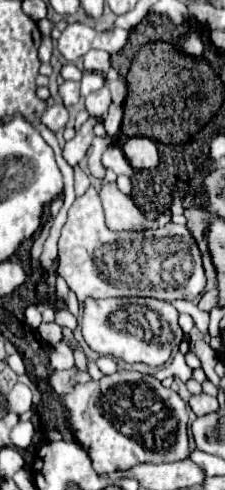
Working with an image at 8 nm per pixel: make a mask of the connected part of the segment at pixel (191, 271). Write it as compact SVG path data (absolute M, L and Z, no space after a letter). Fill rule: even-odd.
M89 187L85 191L85 195L77 197L75 203L69 209L69 219L61 231L59 237L59 275L67 281L67 285L77 293L79 303L83 303L87 297L95 297L95 299L103 299L103 297L125 297L125 295L135 295L135 297L153 297L153 299L161 299L161 301L173 301L173 299L185 299L185 301L193 301L195 297L199 297L205 289L205 269L203 269L203 259L201 259L201 251L193 239L193 235L189 233L189 229L185 225L175 225L169 227L169 235L177 235L175 241L171 241L171 271L163 271L163 267L153 267L153 269L129 269L129 257L125 261L123 257L123 233L115 233L105 225L104 210L101 207L101 199L99 193Z

